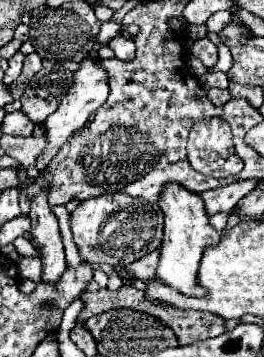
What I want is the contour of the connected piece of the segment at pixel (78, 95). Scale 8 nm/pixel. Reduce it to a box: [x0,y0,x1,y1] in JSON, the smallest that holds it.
[37,53,109,173]

